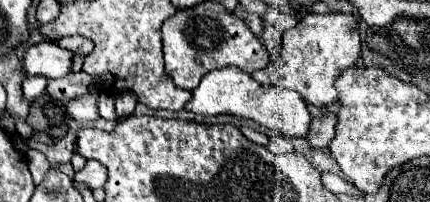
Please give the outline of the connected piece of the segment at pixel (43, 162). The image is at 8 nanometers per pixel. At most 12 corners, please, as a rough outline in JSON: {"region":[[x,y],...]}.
{"region":[[29,149],[25,153],[33,182],[41,183],[41,167],[50,167],[45,155]]}

